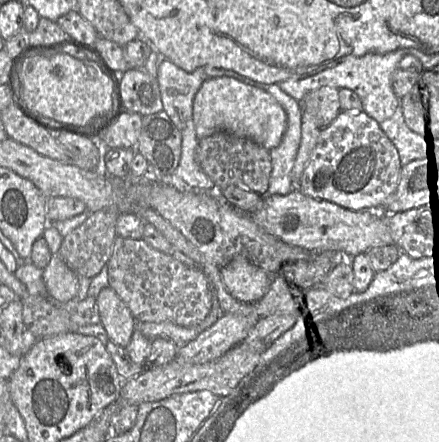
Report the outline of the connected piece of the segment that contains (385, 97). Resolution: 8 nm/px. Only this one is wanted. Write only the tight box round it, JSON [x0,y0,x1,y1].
[274,48,409,123]

